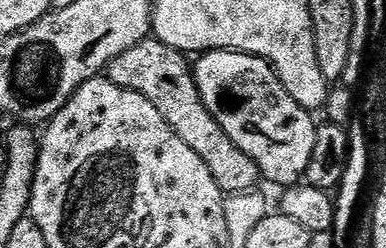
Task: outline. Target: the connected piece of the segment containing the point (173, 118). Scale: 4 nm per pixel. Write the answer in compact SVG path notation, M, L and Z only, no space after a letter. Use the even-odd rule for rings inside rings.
M148 39L117 55L117 59L107 64L105 75L113 84L137 91L137 95L145 95L145 99L161 111L165 123L175 129L175 134L185 139L185 143L205 159L205 167L209 167L213 179L217 179L217 187L224 194L249 193L258 186L255 184L261 181L261 174L257 163L253 163L253 159L249 159L249 155L245 155L245 151L225 135L221 123L209 115L209 107L205 107L201 99L201 91L197 91L192 62L184 54L165 43Z

